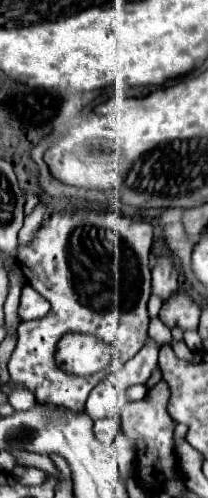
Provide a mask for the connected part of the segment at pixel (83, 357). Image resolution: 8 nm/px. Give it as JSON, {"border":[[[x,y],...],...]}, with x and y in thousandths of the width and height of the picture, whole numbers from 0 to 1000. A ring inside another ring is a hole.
{"border":[[[370,669],[361,697],[284,701],[264,717],[264,733],[313,749],[428,757],[486,741],[505,741],[543,721],[543,701],[495,681],[457,673]]]}

